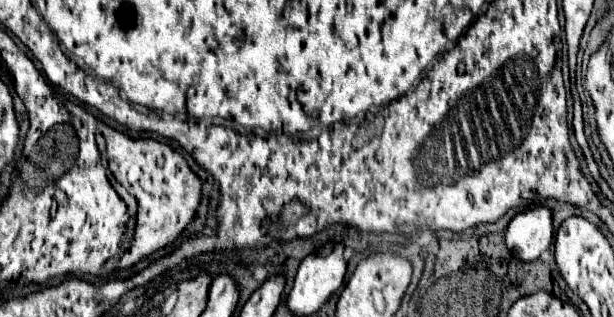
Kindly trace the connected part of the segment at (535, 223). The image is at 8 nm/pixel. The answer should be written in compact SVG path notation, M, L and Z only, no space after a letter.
M535 208L517 214L505 230L505 246L523 262L537 260L547 252L553 238L551 210Z

